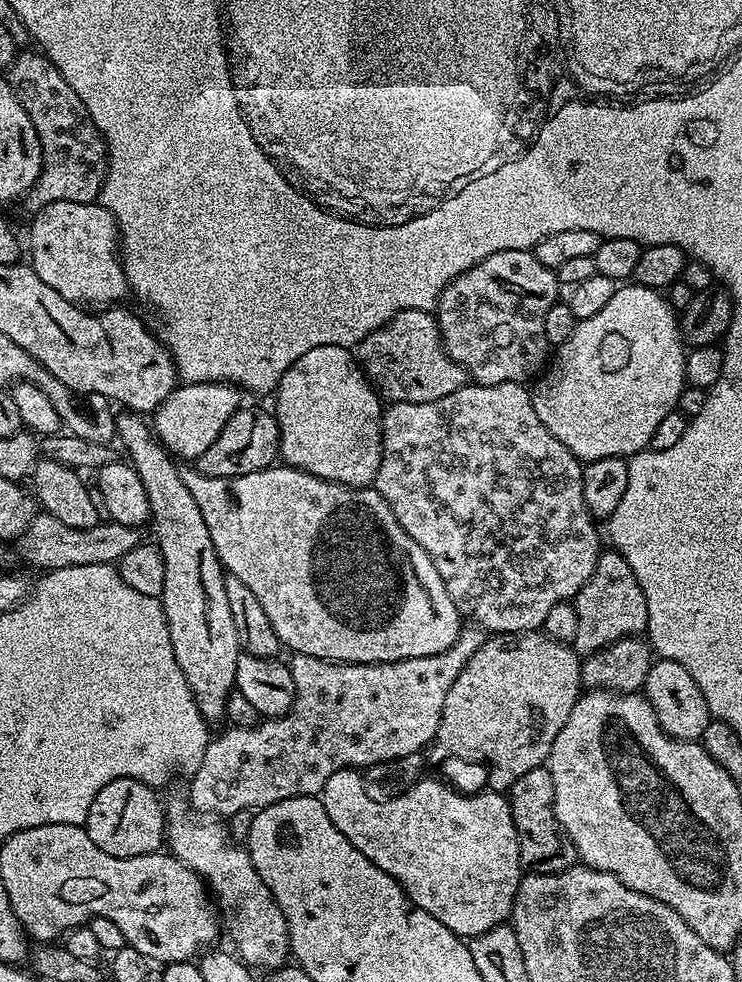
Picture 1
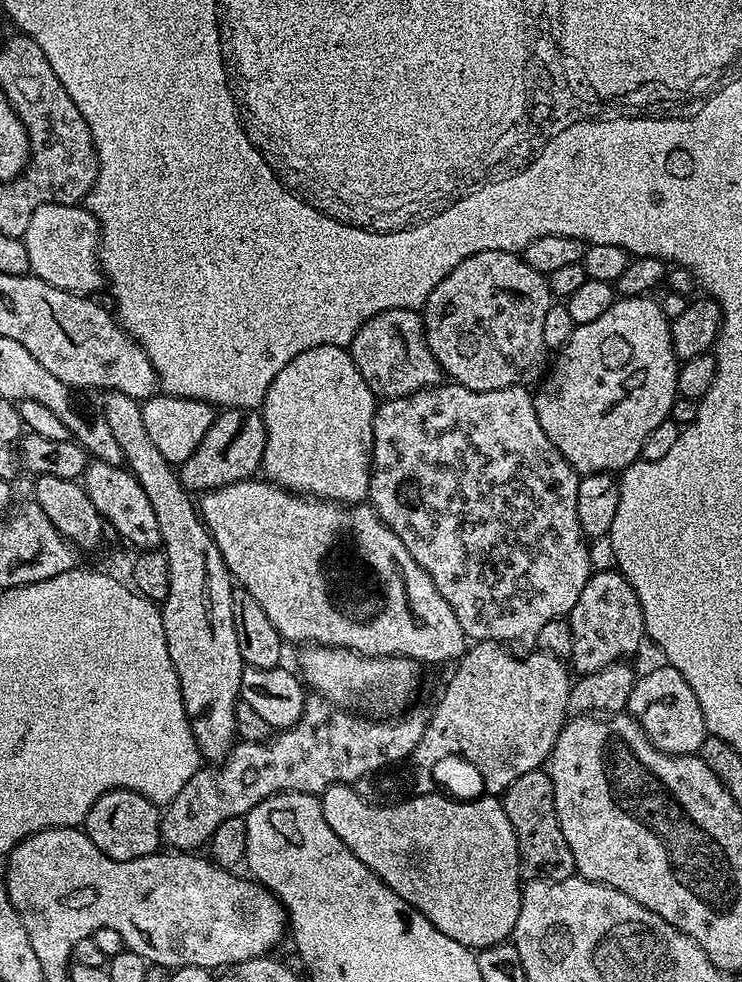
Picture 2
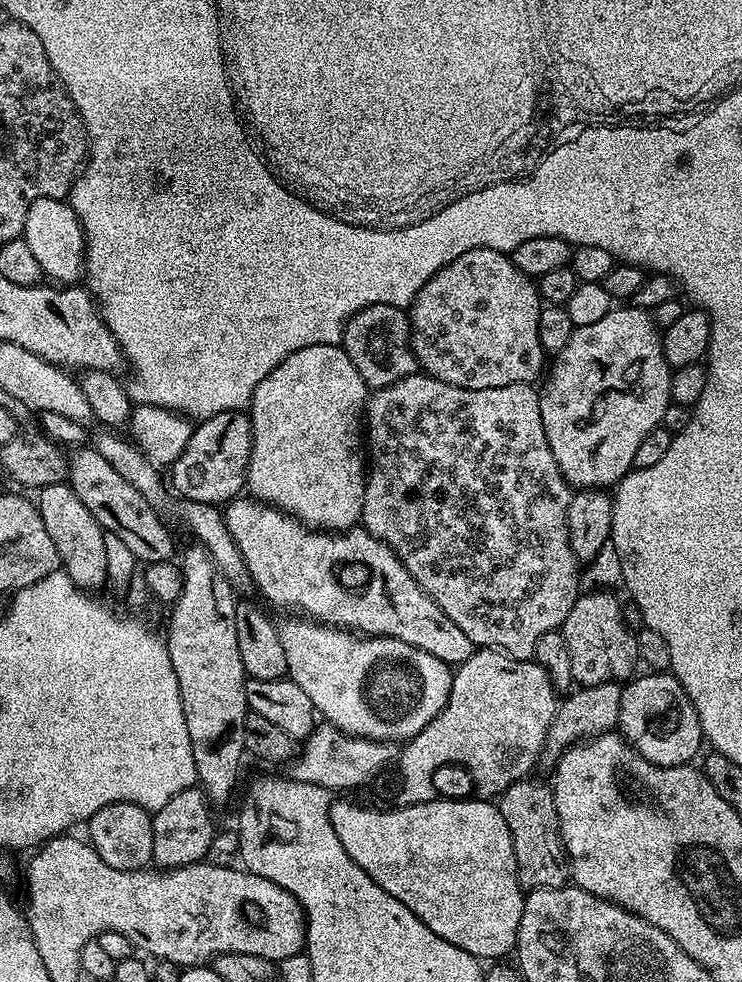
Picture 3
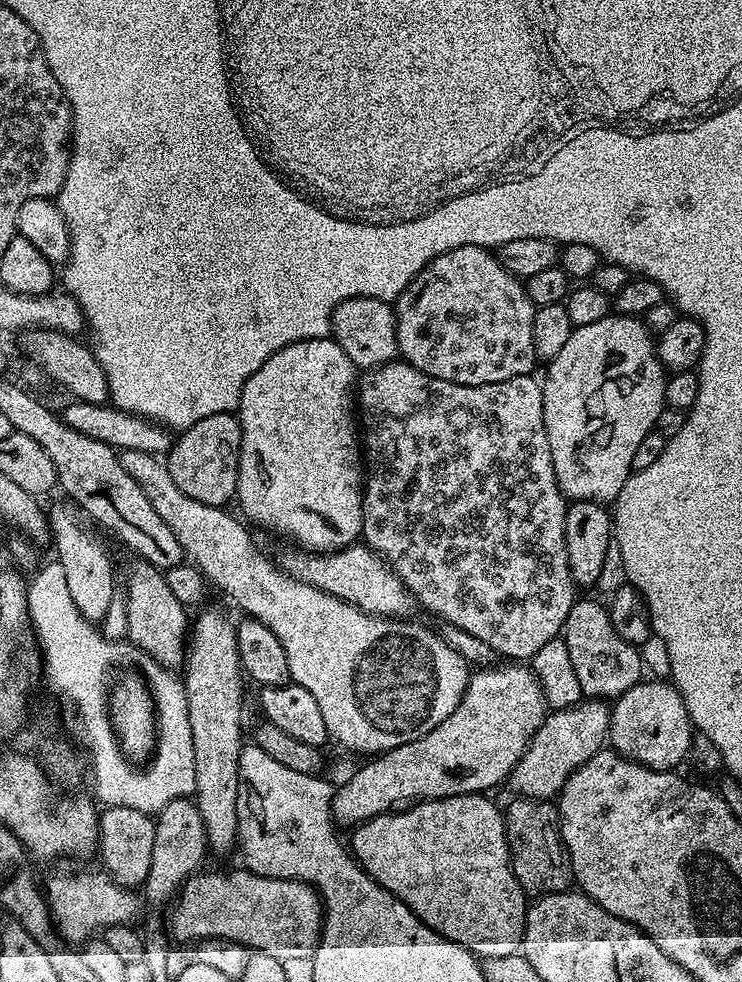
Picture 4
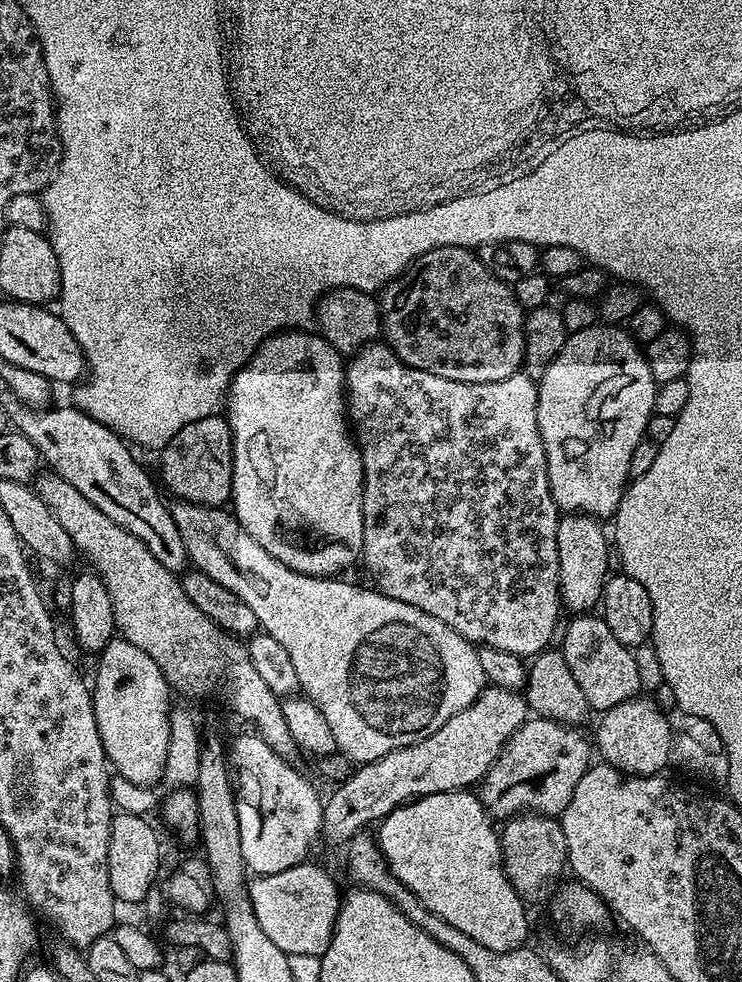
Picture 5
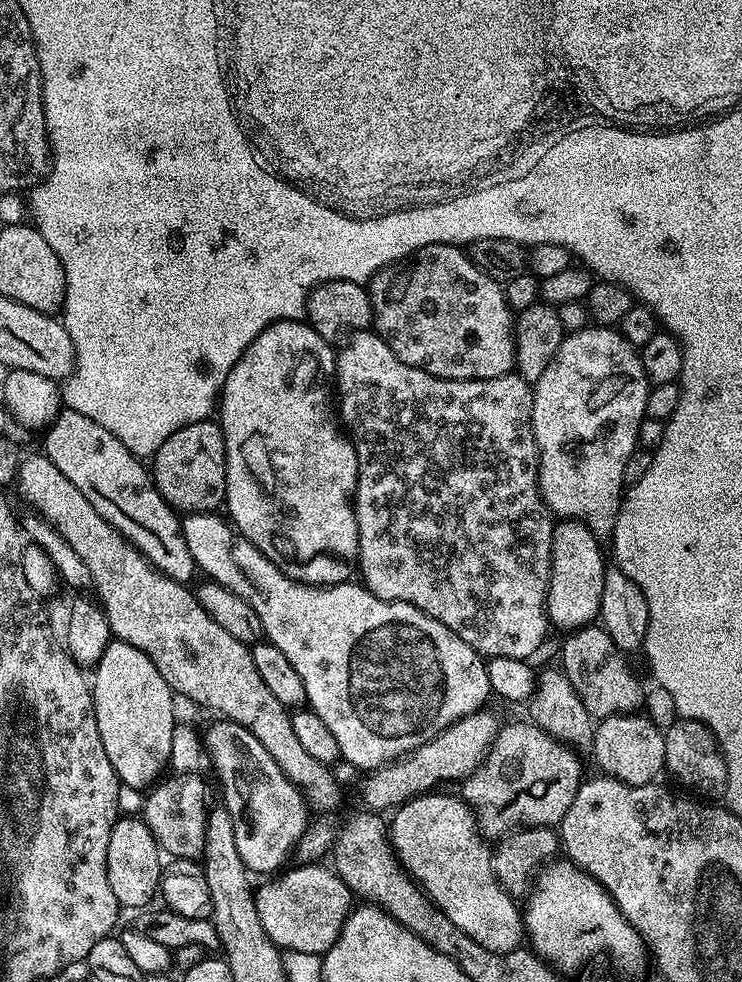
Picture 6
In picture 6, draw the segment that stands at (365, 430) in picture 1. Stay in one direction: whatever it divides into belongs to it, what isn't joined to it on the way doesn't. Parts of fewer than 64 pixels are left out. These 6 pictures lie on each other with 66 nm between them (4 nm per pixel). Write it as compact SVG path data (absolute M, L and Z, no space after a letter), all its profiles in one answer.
M279 320L254 342L242 354L242 358L230 370L230 374L224 383L224 391L220 393L218 401L218 423L224 431L224 449L226 450L226 494L224 504L228 508L227 515L239 533L248 543L253 544L282 574L289 576L298 584L311 584L313 586L327 586L329 584L347 584L353 579L360 559L360 543L358 542L358 522L356 521L356 509L354 497L356 494L356 479L358 478L358 458L351 439L342 431L337 423L338 416L334 411L334 384L330 379L330 372L324 369L324 364L335 365L336 352L329 341L318 335L312 325L304 320Z

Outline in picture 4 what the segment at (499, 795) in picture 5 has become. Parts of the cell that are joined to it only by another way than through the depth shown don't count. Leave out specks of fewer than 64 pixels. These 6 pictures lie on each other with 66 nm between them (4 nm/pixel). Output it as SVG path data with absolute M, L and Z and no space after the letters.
M585 698L572 708L557 708L545 715L543 722L538 726L534 738L528 744L523 758L514 766L510 777L513 793L520 796L531 796L533 800L552 800L564 789L564 783L578 766L582 766L591 756L598 754L606 744L606 733L612 717L609 705L602 700Z

